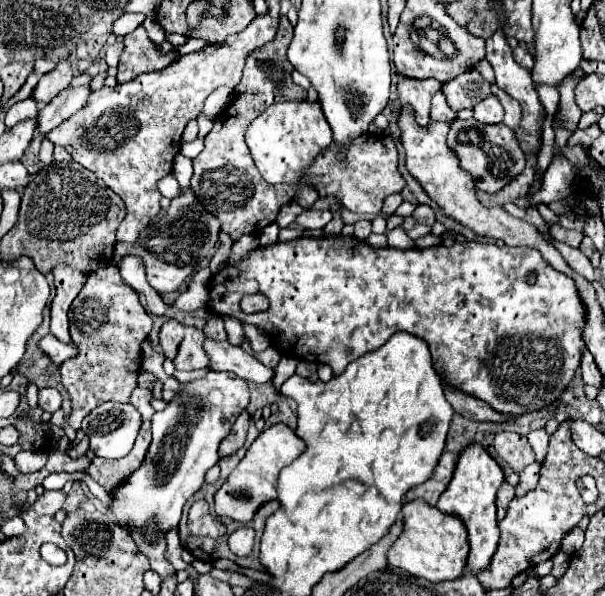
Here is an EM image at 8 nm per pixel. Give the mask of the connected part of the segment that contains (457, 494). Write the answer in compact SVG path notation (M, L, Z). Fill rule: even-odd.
M473 444L461 452L453 480L437 502L437 508L441 508L441 512L457 516L467 528L469 556L467 556L465 572L469 572L473 576L477 576L479 572L489 568L491 558L497 550L499 528L497 528L497 516L495 516L495 494L497 494L499 486L503 484L503 480L505 480L505 476L503 476L503 470L499 468L499 464L479 444Z

